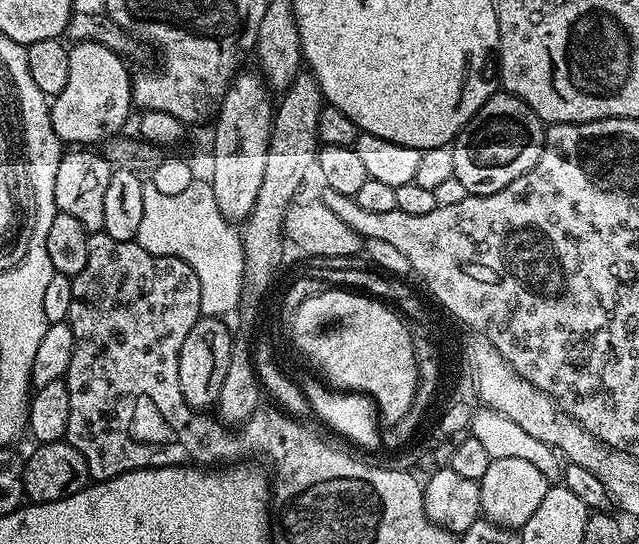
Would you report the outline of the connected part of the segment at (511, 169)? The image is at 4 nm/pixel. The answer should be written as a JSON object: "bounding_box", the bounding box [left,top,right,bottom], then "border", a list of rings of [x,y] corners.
{"bounding_box":[451,91,547,197],"border":[[[498,91],[475,111],[475,115],[458,131],[451,142],[455,155],[455,171],[453,177],[467,187],[470,195],[486,197],[495,191],[503,191],[507,183],[519,179],[535,163],[539,163],[539,155],[543,155],[545,131],[547,125],[541,116],[523,99],[513,93]]]}

